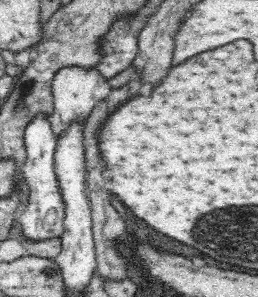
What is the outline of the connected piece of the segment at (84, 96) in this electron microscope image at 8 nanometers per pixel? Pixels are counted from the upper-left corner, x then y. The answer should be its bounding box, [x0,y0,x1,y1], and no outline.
[48,66,112,136]

